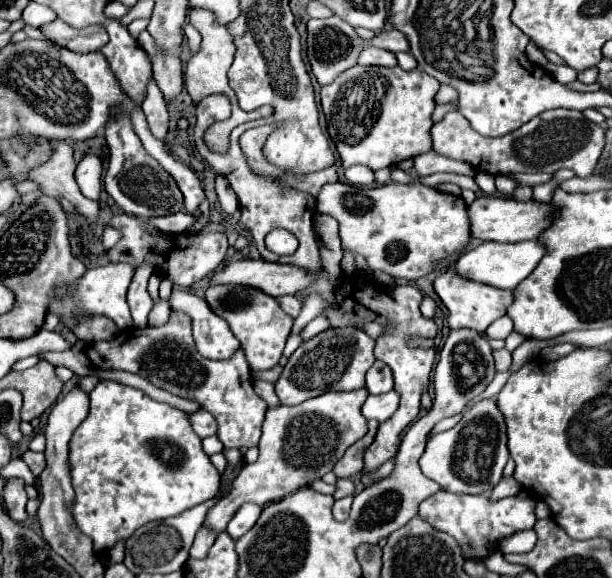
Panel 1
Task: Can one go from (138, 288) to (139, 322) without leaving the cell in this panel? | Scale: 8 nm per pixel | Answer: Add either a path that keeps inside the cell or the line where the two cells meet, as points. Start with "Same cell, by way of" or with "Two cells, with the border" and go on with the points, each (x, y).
Same cell, by way of (145, 305)

